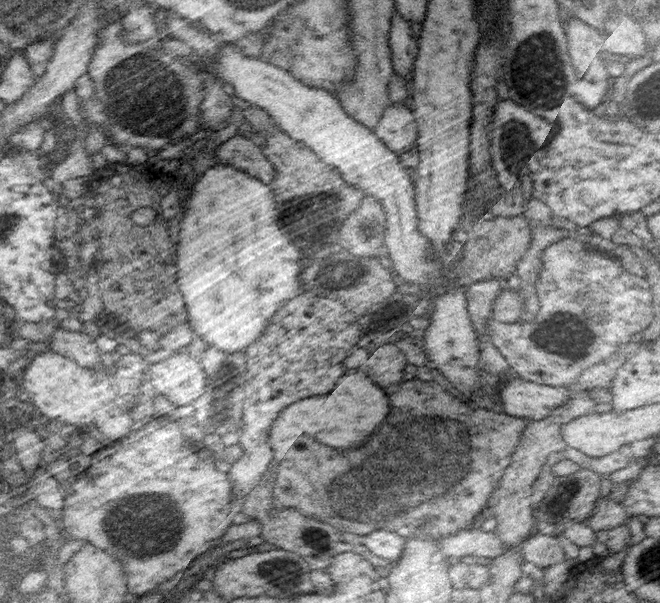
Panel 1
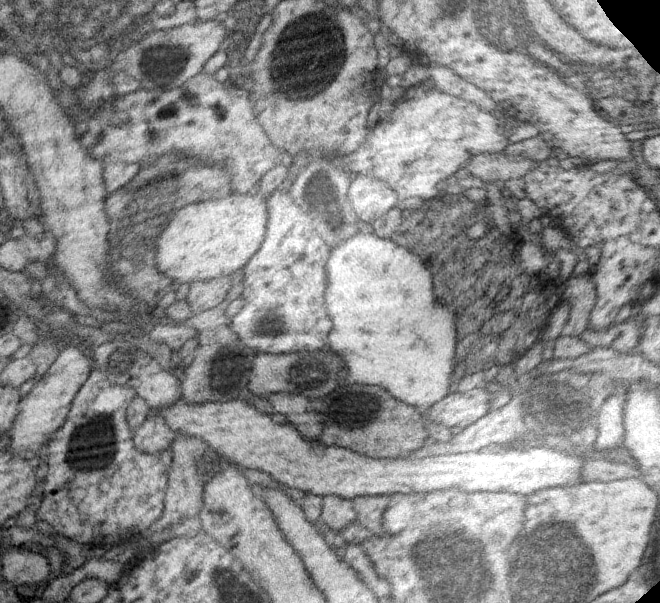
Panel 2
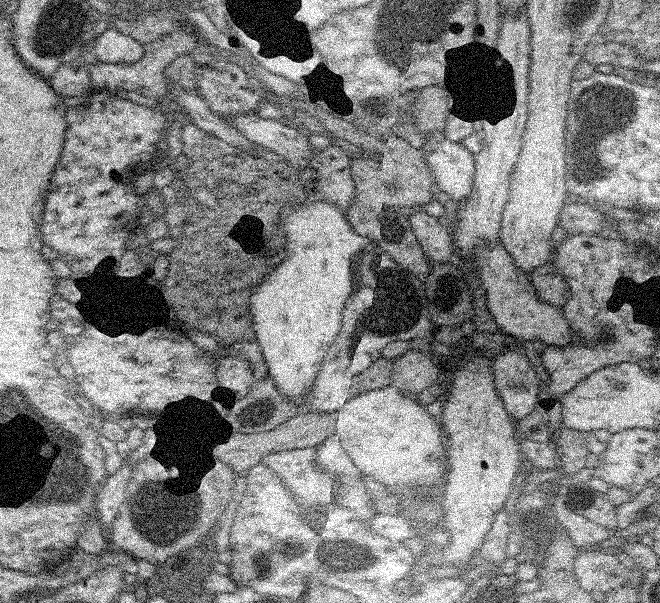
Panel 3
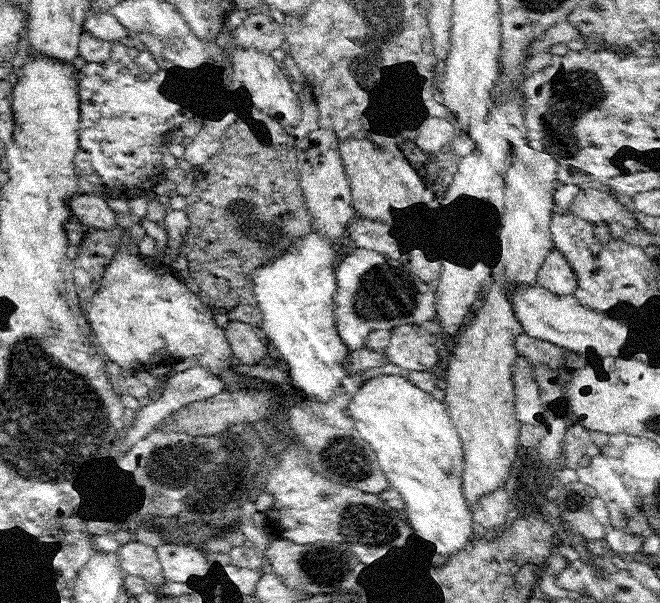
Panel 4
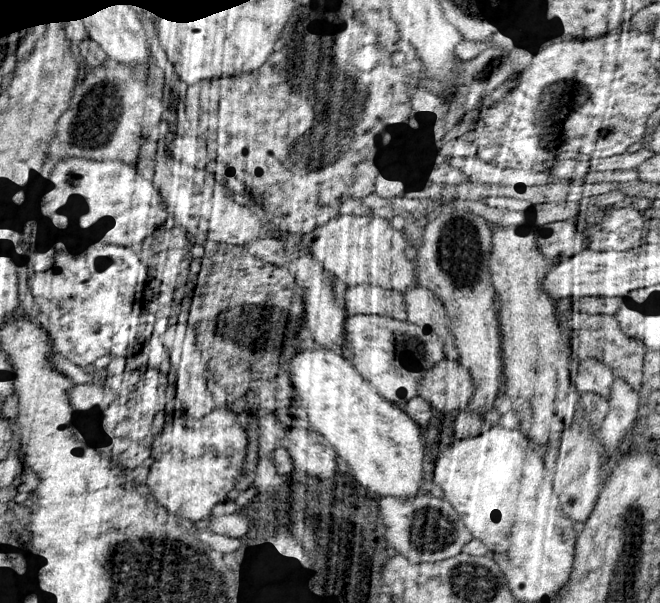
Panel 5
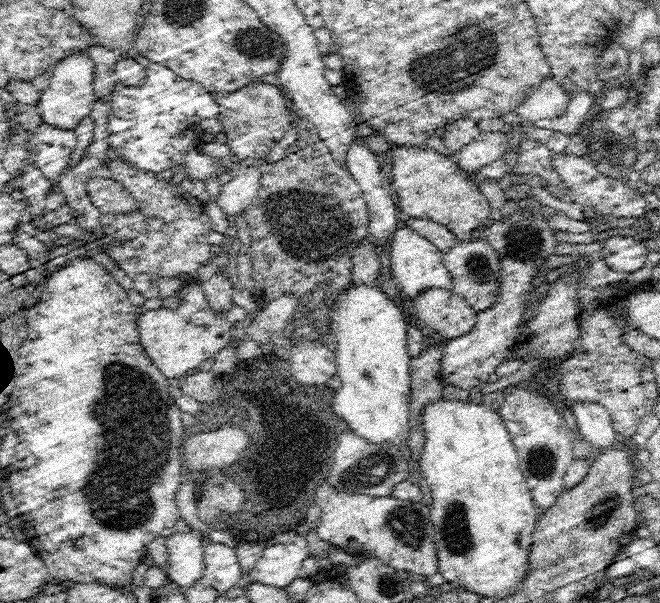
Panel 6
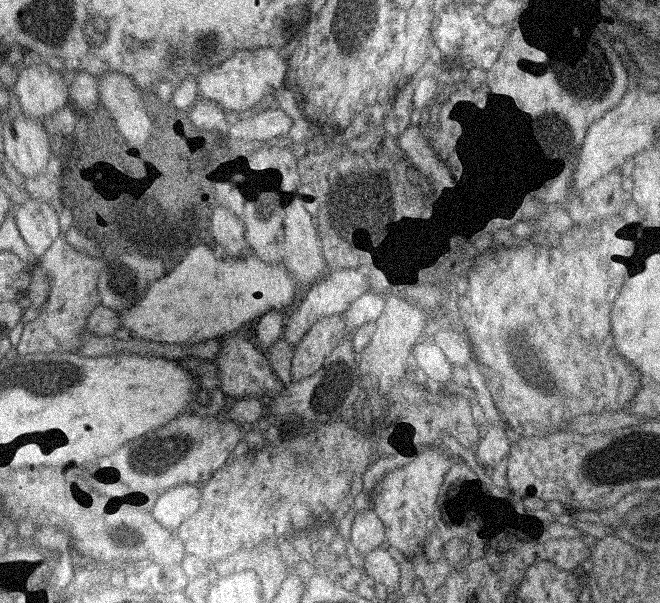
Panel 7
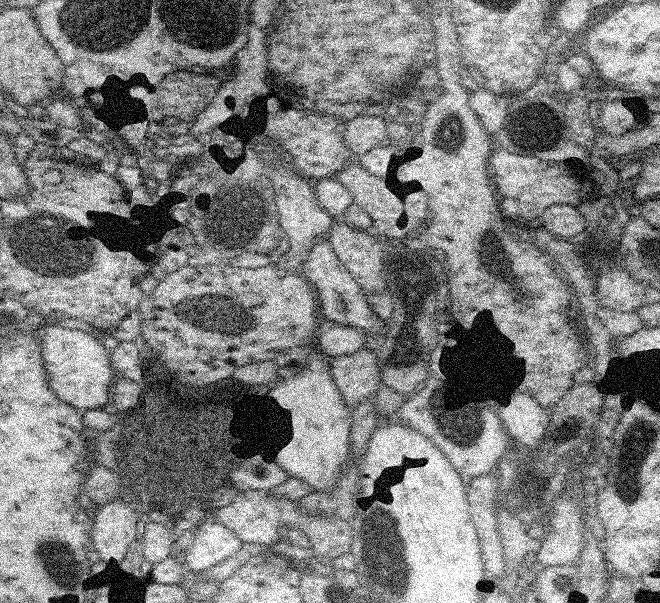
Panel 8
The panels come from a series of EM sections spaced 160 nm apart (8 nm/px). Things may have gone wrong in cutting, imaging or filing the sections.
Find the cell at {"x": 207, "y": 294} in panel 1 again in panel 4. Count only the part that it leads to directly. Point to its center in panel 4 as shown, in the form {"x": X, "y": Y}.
{"x": 296, "y": 294}

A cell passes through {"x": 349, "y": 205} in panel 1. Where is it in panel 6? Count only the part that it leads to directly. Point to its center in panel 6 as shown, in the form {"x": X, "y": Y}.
{"x": 426, "y": 184}

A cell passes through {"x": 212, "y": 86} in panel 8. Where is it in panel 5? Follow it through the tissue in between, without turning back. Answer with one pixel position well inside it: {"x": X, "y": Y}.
{"x": 166, "y": 253}

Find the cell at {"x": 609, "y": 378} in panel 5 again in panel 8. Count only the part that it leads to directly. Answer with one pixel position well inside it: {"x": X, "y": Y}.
{"x": 526, "y": 420}

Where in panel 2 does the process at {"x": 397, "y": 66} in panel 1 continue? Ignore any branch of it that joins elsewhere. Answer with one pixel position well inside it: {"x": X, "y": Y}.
{"x": 363, "y": 567}

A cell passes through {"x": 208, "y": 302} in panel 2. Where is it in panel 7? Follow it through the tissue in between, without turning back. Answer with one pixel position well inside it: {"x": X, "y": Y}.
{"x": 324, "y": 337}

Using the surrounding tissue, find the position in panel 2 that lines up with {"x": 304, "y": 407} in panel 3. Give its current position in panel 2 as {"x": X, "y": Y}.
{"x": 296, "y": 223}

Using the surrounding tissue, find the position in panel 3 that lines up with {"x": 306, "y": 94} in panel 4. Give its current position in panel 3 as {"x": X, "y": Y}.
{"x": 303, "y": 130}

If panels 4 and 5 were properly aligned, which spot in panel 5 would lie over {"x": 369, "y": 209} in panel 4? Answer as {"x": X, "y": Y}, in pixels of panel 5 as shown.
{"x": 357, "y": 271}

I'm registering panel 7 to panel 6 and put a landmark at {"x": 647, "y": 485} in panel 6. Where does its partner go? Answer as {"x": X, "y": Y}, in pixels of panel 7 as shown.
{"x": 125, "y": 569}

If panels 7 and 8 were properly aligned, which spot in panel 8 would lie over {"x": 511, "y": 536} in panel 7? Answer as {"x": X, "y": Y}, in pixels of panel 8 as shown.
{"x": 575, "y": 81}

